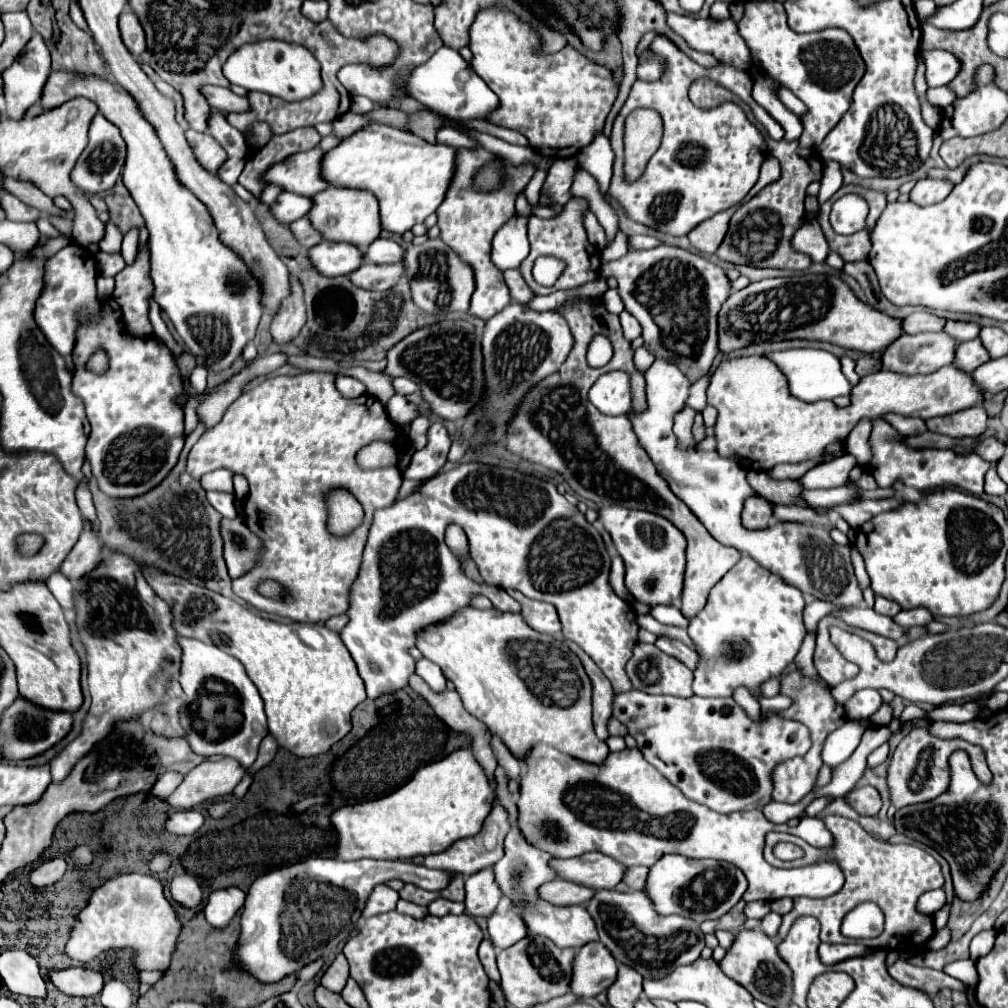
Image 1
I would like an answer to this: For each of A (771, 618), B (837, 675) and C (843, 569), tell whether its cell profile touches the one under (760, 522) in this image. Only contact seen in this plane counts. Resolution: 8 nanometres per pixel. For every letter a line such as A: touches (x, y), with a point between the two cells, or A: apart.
A: apart
B: apart
C: touches (742, 512)

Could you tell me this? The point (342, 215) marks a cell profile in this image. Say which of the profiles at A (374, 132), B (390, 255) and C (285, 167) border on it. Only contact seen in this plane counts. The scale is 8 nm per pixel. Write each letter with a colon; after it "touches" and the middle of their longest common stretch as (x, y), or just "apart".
A: touches (365, 190)
B: touches (370, 242)
C: touches (319, 192)

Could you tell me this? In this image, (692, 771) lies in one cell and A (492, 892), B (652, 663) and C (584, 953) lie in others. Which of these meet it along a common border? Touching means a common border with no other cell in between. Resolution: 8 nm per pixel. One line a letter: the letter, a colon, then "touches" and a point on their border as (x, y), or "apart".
A: apart
B: touches (661, 694)
C: apart

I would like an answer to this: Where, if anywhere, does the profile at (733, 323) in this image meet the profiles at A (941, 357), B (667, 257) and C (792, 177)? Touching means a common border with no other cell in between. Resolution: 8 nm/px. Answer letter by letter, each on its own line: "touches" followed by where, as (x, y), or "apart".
A: touches (891, 343)
B: touches (717, 322)
C: touches (799, 271)

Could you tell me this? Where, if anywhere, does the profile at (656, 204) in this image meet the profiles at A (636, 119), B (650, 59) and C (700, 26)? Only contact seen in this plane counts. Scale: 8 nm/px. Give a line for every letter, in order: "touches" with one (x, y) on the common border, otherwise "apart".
A: touches (654, 152)
B: touches (662, 71)
C: touches (733, 66)

